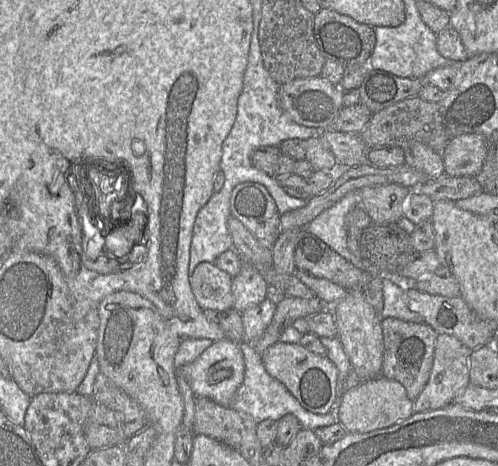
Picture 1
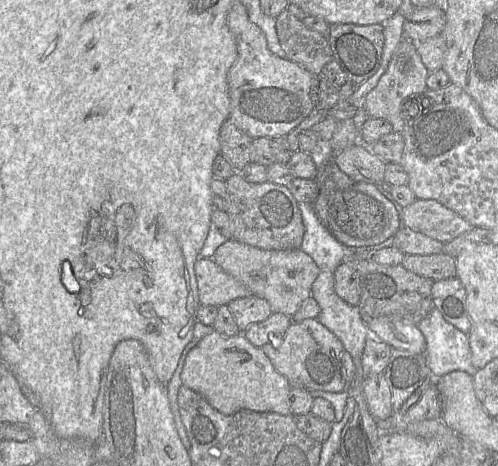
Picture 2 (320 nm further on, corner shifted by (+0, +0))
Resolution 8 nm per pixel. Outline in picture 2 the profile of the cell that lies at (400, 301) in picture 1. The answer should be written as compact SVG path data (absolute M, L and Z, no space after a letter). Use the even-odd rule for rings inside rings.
M436 307L417 327L424 335L424 359L434 378L452 371L464 371L474 376L477 369L471 362L468 335L447 322Z

